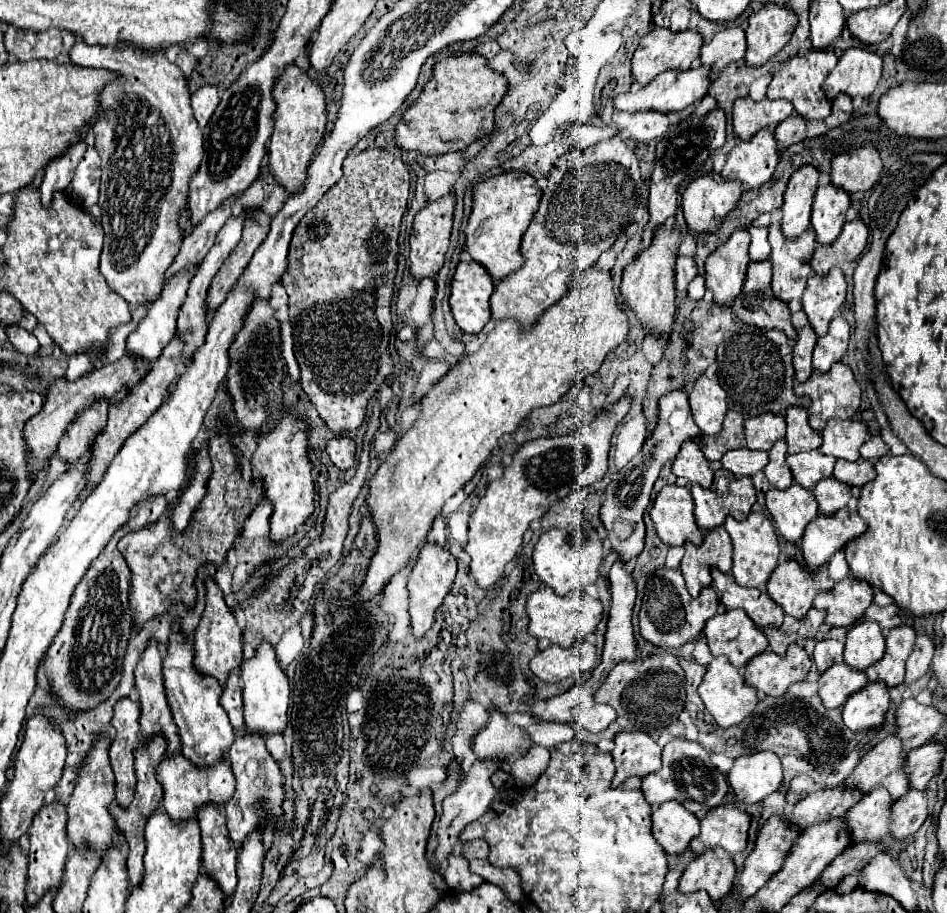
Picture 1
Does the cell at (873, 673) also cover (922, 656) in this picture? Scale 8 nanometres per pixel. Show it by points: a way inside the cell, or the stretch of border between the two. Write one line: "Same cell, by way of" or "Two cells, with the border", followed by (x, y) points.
Two cells, with the border (904, 686), (905, 665), (908, 661), (908, 658), (910, 657), (910, 654), (914, 651), (918, 635)

